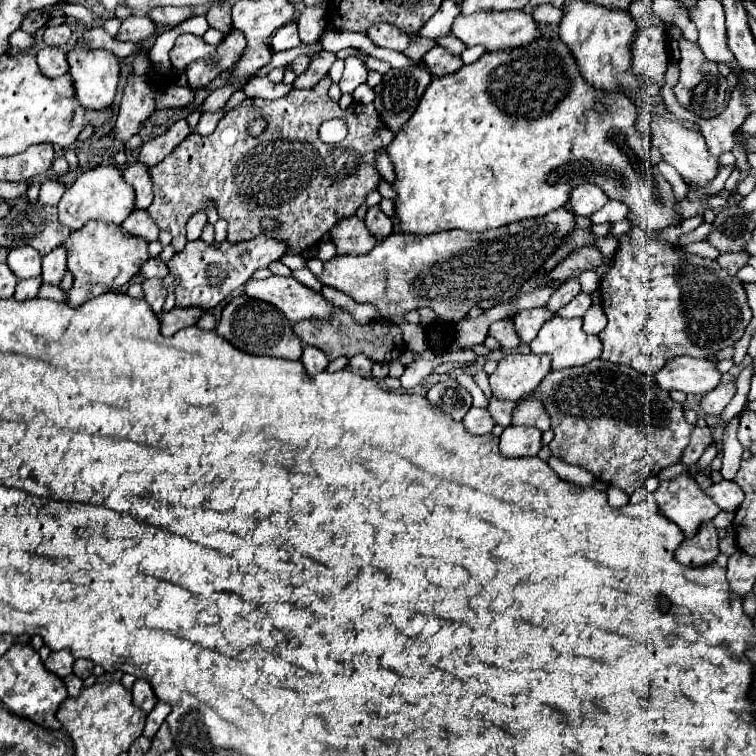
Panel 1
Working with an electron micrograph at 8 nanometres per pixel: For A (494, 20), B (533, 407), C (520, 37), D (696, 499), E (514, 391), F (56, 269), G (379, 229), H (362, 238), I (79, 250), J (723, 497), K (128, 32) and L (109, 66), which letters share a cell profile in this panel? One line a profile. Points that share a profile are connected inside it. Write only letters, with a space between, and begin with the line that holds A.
A C
B
D
E
F
G
H
I
J
K
L

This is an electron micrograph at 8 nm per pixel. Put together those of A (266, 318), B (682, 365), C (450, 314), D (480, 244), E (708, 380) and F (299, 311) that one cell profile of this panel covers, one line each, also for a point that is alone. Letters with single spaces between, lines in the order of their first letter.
A
B E
C D
F

